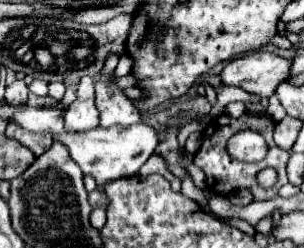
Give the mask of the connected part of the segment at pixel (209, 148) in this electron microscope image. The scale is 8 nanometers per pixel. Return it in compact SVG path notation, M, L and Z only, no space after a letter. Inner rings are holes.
M244 113L240 119L232 119L232 117L228 117L228 115L220 115L220 117L214 117L206 127L204 127L204 135L202 135L202 145L200 145L200 149L198 149L198 153L194 155L194 165L196 167L200 167L204 173L206 173L206 187L208 187L208 191L212 191L212 193L220 193L220 195L228 195L228 193L232 193L232 191L236 191L236 189L250 189L252 193L254 193L254 199L258 199L258 201L262 201L262 199L272 199L272 197L276 197L278 195L278 189L282 187L282 185L286 185L288 183L288 177L286 177L286 163L288 163L288 153L284 151L284 149L280 149L274 141L272 141L272 137L268 137L268 155L262 159L262 161L256 161L256 163L246 163L246 161L238 161L238 159L234 159L234 157L230 157L228 155L228 151L226 151L226 141L234 135L234 133L238 133L240 129L246 129L248 125L246 123L250 123L248 119L258 119L256 115L248 115L248 113ZM266 167L272 167L276 173L278 173L278 179L282 181L282 185L274 185L270 191L262 191L262 187L258 185L258 181L256 181L256 175L262 171L262 169L266 169Z

